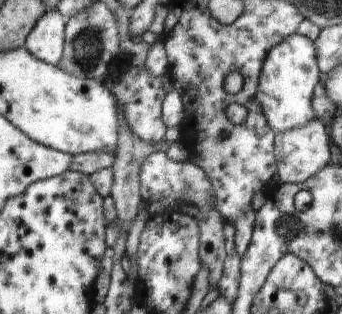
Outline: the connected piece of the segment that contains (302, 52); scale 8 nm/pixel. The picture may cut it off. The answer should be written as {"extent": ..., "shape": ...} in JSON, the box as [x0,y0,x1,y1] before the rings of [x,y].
{"extent":[255,35,320,133],"shape":[[[288,35],[268,51],[262,65],[258,93],[255,97],[272,130],[284,133],[294,127],[302,127],[316,118],[312,109],[312,97],[314,89],[319,85],[320,75],[316,63],[316,47],[306,36]]]}

